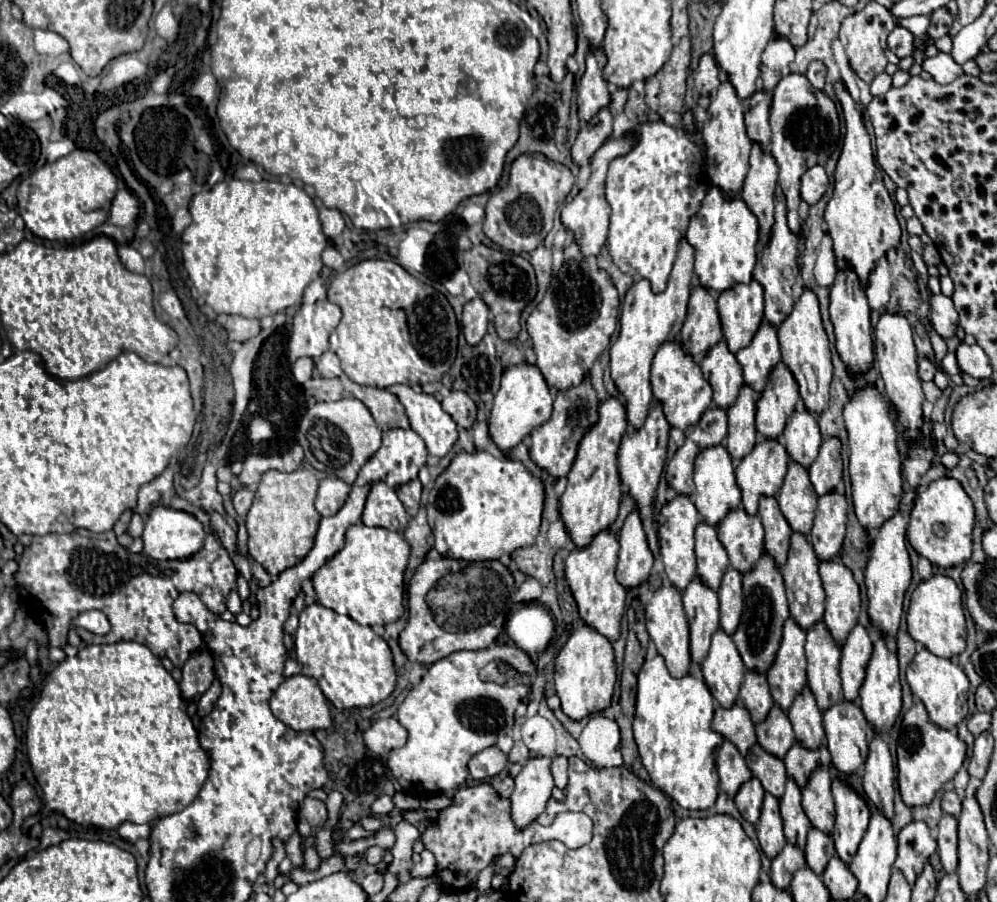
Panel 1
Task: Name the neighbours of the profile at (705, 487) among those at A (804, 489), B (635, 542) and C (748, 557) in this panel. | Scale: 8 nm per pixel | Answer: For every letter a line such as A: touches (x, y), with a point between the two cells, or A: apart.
A: apart
B: apart
C: touches (727, 514)

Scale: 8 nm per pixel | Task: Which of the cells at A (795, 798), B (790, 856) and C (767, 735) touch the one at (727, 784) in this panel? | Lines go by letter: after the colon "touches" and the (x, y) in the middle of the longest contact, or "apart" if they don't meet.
A: apart
B: apart
C: apart

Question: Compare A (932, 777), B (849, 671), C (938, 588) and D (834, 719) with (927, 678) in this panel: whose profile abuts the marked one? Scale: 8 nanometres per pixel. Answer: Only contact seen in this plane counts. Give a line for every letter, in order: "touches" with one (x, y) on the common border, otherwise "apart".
A: touches (931, 719)
B: apart
C: touches (935, 654)
D: apart

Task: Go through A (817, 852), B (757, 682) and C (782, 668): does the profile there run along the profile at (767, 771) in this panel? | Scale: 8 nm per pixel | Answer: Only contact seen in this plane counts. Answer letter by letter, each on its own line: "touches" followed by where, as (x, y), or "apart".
A: apart
B: apart
C: apart

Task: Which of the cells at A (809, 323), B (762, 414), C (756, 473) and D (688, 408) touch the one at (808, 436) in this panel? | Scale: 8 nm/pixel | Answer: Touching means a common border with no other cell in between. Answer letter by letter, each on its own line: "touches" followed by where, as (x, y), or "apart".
A: touches (809, 411)
B: touches (786, 423)
C: touches (785, 450)
D: apart

